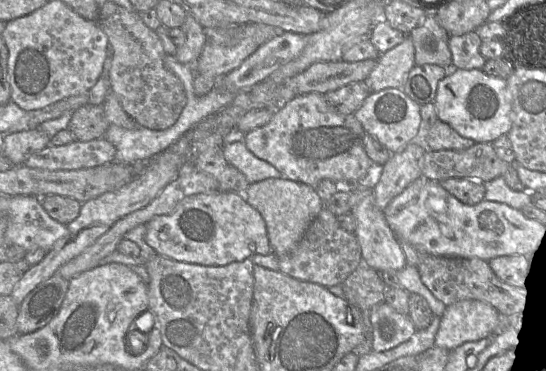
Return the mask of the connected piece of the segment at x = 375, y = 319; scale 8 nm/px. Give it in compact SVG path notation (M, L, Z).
M382 302L368 311L372 350L388 351L410 339L416 328L408 315Z

